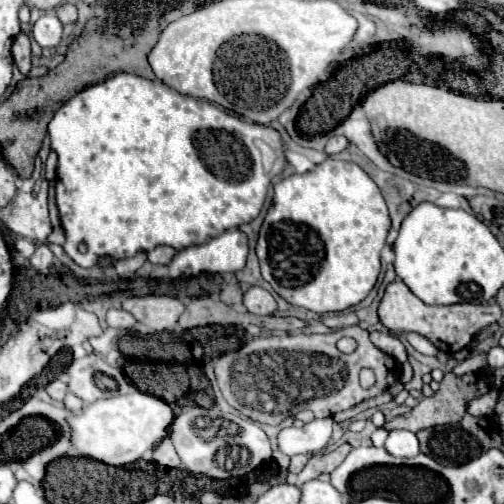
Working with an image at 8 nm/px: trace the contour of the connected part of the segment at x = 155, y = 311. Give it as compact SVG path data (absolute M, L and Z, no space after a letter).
M147 295L125 299L123 309L155 331L173 331L181 313L185 311L185 305L175 297Z

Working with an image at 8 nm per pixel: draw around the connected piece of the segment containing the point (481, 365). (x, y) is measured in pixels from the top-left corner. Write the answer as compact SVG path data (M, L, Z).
M475 353L455 367L455 375L463 375L471 371L485 371L485 369L487 369L487 353Z

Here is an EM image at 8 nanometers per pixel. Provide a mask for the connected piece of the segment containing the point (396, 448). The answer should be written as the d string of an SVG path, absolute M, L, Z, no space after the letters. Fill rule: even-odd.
M391 431L385 449L395 457L415 457L419 455L419 439L411 431Z

